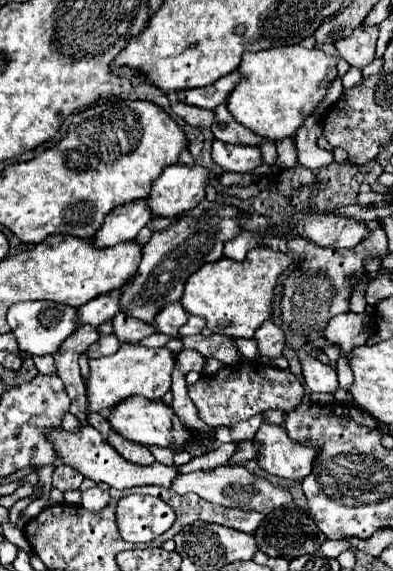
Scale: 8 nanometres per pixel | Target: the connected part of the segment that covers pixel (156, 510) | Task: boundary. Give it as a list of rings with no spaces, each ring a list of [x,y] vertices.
[[[129,494],[117,502],[117,526],[125,542],[151,542],[171,528],[175,512],[150,495]]]

